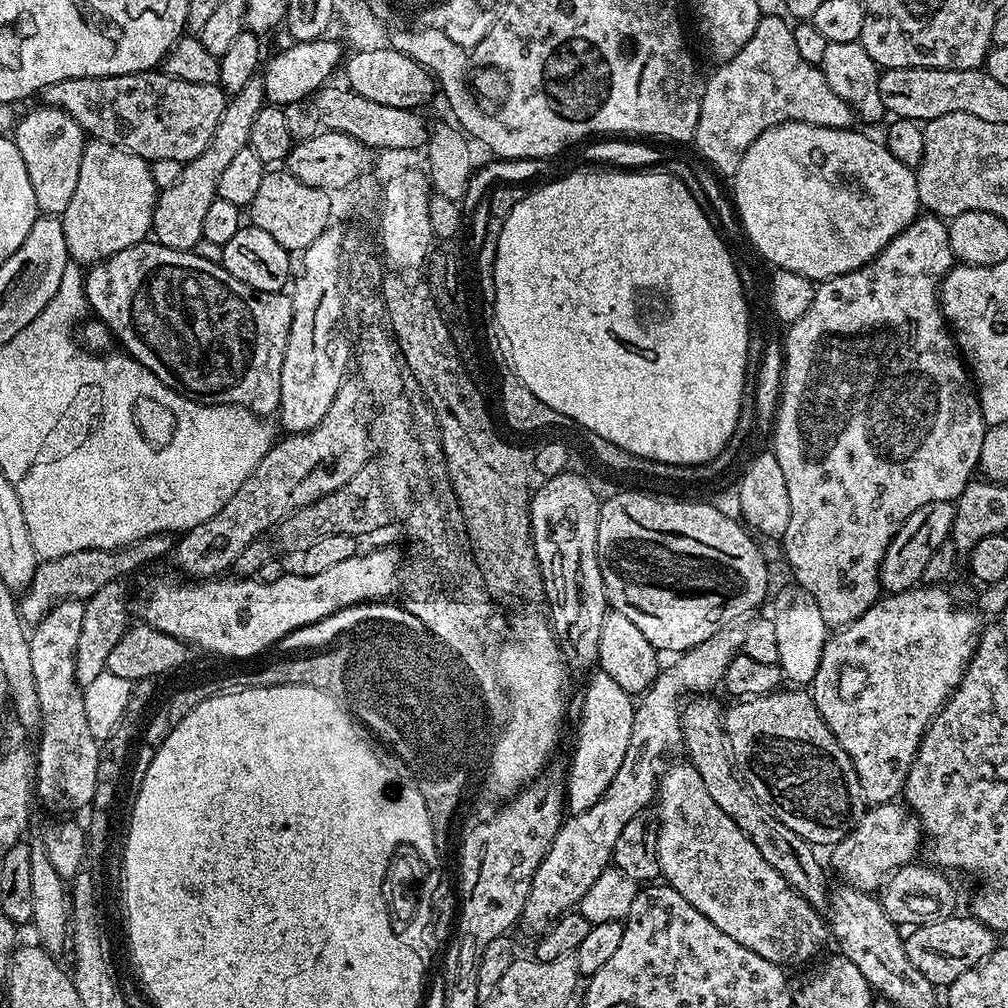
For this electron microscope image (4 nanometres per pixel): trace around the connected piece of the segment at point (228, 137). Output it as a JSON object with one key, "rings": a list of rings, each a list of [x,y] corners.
{"rings":[[[251,82],[241,92],[237,92],[225,103],[224,113],[210,138],[208,145],[198,158],[187,161],[180,172],[180,177],[161,191],[156,198],[152,211],[151,239],[157,244],[173,248],[179,252],[195,249],[202,232],[202,217],[210,206],[212,199],[217,197],[216,186],[220,181],[222,170],[230,164],[234,154],[248,145],[250,126],[258,110],[265,107],[264,89],[259,83]]]}

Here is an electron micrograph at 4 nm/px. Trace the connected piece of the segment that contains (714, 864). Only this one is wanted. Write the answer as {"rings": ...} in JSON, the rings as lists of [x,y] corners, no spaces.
{"rings":[[[681,762],[663,769],[654,797],[655,808],[660,815],[660,829],[654,832],[660,876],[694,910],[706,914],[738,946],[754,950],[771,964],[789,966],[821,955],[820,947],[830,936],[825,917],[798,895],[790,882],[758,854],[758,846],[718,810],[692,764]]]}

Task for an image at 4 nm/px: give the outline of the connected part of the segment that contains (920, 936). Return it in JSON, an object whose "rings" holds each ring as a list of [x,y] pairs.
{"rings":[[[951,914],[934,921],[921,923],[905,935],[904,949],[907,958],[919,968],[923,975],[937,988],[953,984],[966,969],[980,963],[995,951],[997,937],[992,929],[976,917]]]}

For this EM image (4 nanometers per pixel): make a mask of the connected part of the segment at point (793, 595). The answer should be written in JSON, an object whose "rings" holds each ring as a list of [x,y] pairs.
{"rings":[[[790,584],[782,589],[772,602],[770,619],[774,622],[777,634],[780,671],[783,677],[796,686],[811,685],[814,674],[817,673],[821,652],[827,644],[828,627],[818,610],[814,598],[800,585]]]}

